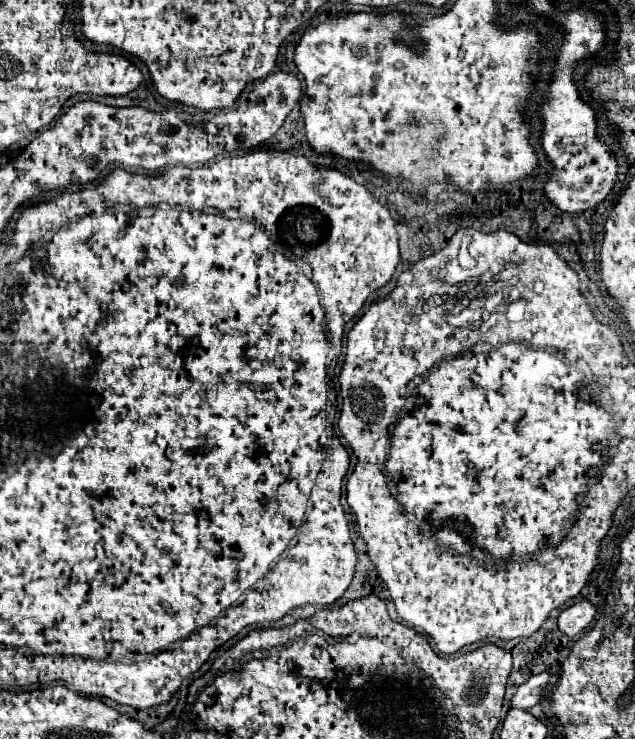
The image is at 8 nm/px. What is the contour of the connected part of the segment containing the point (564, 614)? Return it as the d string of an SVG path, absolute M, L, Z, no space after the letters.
M579 601L579 603L571 605L569 609L561 611L561 615L557 619L557 627L567 637L575 637L575 635L585 631L593 623L595 613L597 611L589 601Z

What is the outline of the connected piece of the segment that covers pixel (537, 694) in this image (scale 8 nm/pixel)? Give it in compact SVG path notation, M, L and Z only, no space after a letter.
M539 673L539 675L531 677L511 697L511 709L531 709L531 707L535 707L543 699L547 683L549 683L549 673Z

